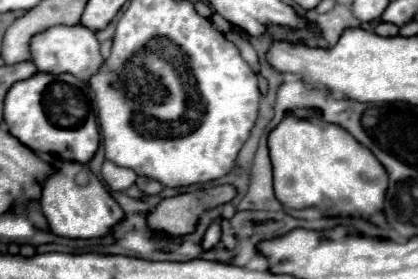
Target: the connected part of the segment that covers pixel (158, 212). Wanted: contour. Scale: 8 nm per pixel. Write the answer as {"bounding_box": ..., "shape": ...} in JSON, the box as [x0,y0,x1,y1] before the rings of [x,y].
{"bounding_box":[149,185,235,237],"shape":[[[219,185],[209,189],[197,189],[191,193],[181,193],[163,199],[155,211],[149,213],[149,227],[153,231],[163,231],[167,235],[179,237],[195,229],[203,211],[229,203],[235,197],[233,185]]]}

